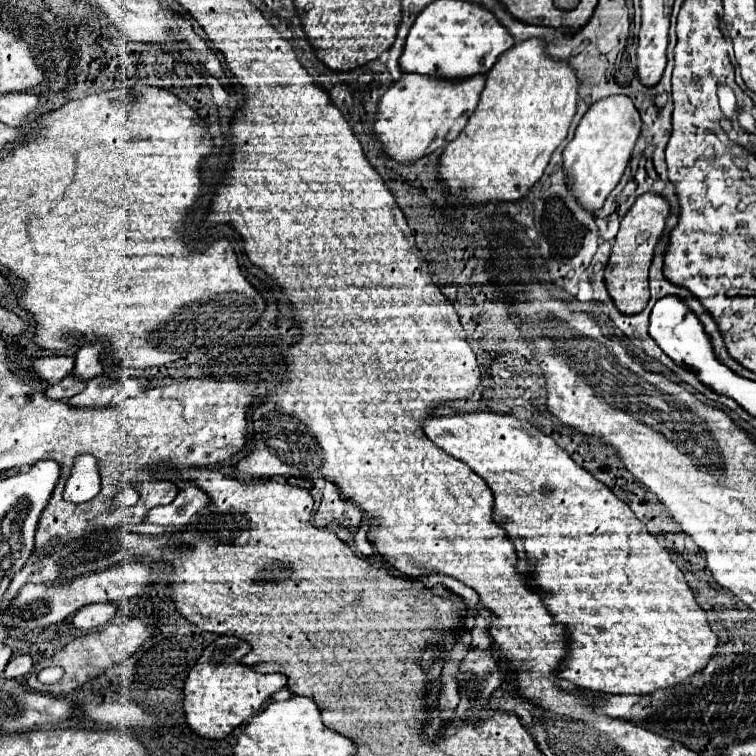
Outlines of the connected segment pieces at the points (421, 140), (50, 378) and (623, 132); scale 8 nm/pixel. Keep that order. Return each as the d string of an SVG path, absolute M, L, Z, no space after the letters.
M403 75L377 103L375 135L381 141L381 151L395 163L411 165L445 147L463 131L483 87L485 75L477 75L477 79L467 79L465 83L441 83L441 79L425 79L425 75Z
M43 357L35 359L31 365L31 371L43 379L45 383L53 385L59 383L63 377L67 377L73 371L73 359L71 357Z
M613 95L609 99L601 99L589 107L577 125L575 137L567 143L563 151L563 171L567 177L567 189L573 199L589 213L597 213L609 193L619 183L633 145L641 131L639 111L633 107L633 101L625 95Z

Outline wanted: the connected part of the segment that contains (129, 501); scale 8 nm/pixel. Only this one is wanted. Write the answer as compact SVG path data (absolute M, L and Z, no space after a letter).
M133 487L119 489L117 495L115 495L115 505L117 507L129 507L129 505L135 505L137 501L139 501L139 493Z

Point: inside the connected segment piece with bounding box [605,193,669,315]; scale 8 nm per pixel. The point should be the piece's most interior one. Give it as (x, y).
(626, 275)

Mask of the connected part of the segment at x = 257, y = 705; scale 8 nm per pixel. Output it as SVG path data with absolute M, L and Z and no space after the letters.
M217 637L189 671L183 685L183 709L187 725L199 737L213 741L225 739L235 727L255 715L273 693L285 687L285 677L281 673L263 675L251 667L241 665L239 659L247 653L249 645L243 639Z

